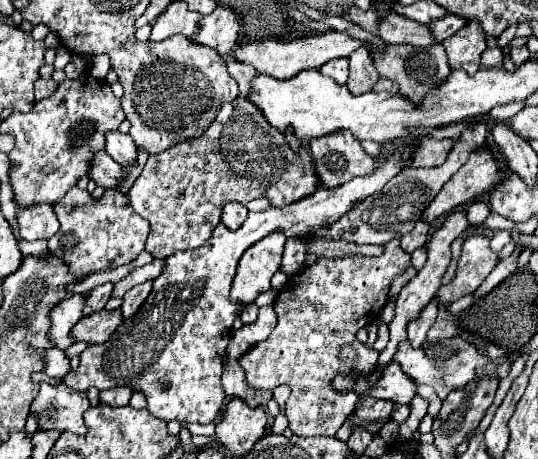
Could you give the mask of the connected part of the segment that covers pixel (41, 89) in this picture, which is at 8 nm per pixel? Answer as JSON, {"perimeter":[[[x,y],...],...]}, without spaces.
{"perimeter":[[[50,78],[50,80],[36,80],[36,100],[42,100],[42,98],[48,98],[50,94],[54,94],[54,90],[58,88],[58,84]]]}

